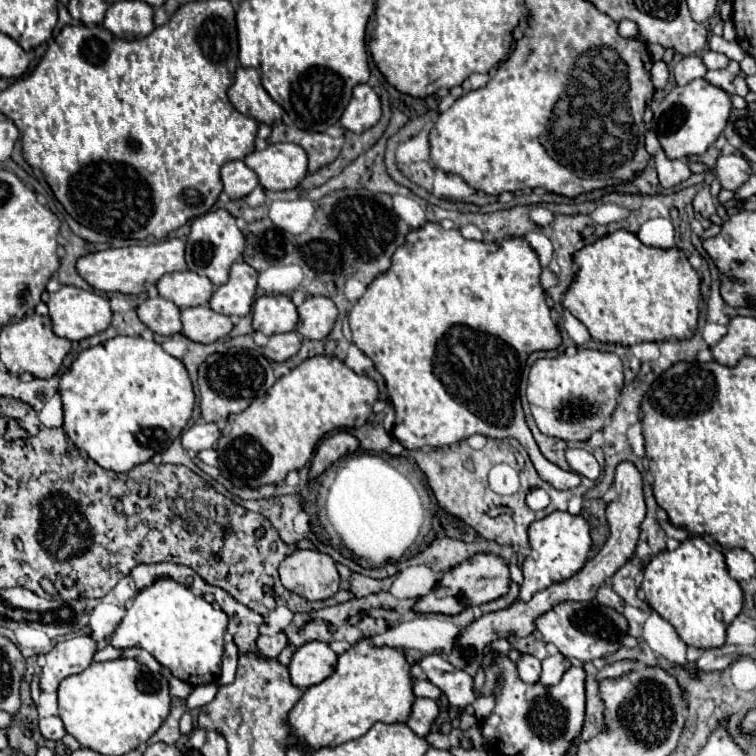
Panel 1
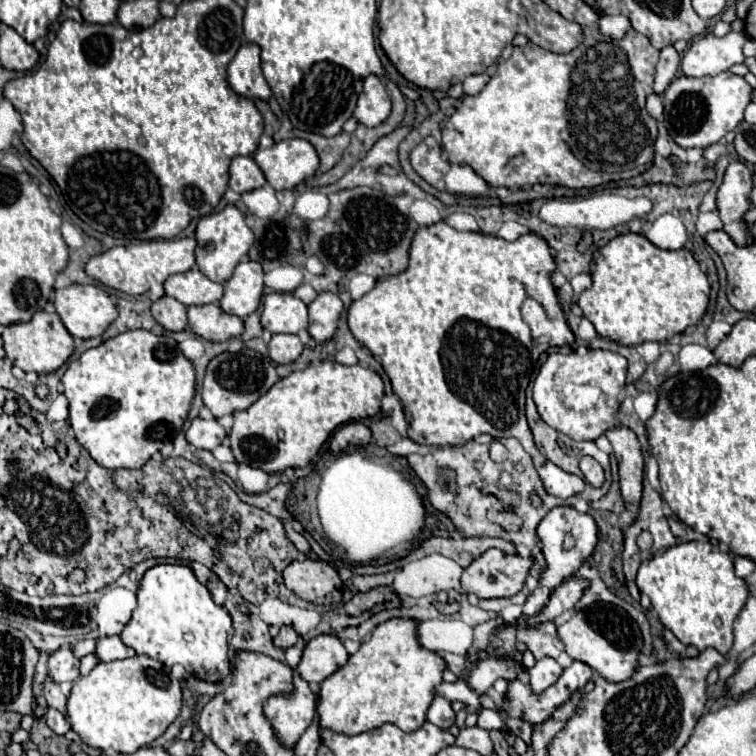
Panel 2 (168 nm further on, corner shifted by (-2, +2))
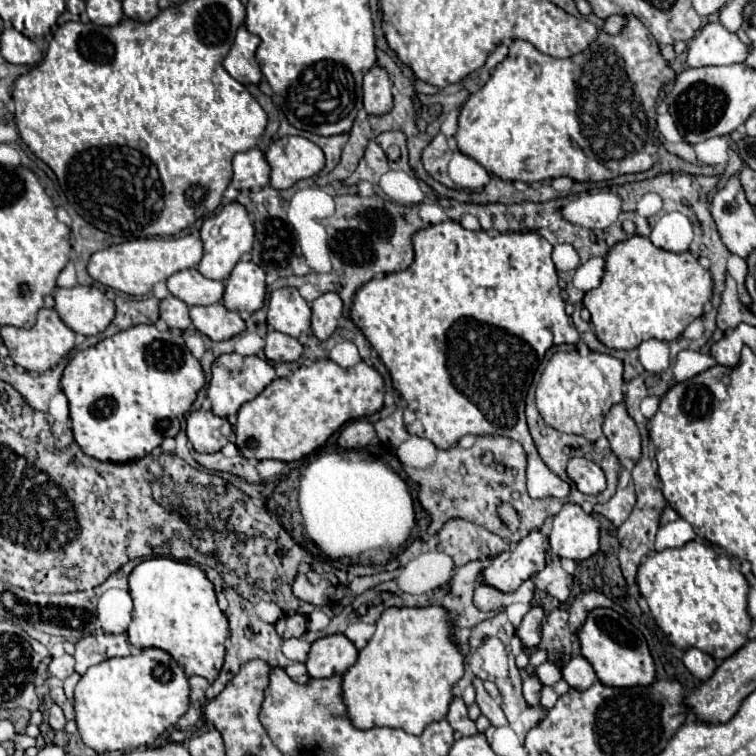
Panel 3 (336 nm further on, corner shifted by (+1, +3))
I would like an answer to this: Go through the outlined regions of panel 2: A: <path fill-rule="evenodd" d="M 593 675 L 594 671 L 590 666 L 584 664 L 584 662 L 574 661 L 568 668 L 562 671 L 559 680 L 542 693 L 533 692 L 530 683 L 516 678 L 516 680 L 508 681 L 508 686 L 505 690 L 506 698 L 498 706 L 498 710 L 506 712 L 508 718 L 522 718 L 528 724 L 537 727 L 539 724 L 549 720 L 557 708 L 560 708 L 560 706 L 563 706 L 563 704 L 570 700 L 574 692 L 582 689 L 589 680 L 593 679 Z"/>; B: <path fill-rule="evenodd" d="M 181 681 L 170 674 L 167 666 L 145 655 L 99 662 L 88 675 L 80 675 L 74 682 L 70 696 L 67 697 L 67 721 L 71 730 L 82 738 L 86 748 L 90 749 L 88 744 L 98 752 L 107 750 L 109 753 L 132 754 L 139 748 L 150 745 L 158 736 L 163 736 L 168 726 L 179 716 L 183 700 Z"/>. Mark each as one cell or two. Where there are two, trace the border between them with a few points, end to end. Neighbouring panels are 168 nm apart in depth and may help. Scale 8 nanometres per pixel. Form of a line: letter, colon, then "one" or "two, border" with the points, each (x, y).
A: one
B: one

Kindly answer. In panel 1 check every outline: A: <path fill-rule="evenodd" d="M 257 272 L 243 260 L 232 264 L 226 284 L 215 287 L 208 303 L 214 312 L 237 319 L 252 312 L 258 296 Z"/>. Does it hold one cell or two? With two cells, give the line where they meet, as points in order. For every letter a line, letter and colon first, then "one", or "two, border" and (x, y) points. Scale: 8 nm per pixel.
A: one

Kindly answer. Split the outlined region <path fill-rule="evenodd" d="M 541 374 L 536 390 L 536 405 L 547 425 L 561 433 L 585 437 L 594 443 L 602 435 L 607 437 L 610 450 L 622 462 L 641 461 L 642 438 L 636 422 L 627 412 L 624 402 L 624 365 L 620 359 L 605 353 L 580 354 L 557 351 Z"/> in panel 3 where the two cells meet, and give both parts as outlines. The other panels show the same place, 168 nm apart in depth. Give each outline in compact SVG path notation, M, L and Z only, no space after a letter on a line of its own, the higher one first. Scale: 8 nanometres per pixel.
M557 351L541 374L536 390L536 405L547 425L561 433L585 437L594 443L603 434L605 415L613 405L624 401L624 365L620 359L605 353L580 354Z
M621 401L609 410L605 415L602 431L609 441L610 450L622 462L631 459L630 463L641 461L642 438L636 422L627 412L627 406Z

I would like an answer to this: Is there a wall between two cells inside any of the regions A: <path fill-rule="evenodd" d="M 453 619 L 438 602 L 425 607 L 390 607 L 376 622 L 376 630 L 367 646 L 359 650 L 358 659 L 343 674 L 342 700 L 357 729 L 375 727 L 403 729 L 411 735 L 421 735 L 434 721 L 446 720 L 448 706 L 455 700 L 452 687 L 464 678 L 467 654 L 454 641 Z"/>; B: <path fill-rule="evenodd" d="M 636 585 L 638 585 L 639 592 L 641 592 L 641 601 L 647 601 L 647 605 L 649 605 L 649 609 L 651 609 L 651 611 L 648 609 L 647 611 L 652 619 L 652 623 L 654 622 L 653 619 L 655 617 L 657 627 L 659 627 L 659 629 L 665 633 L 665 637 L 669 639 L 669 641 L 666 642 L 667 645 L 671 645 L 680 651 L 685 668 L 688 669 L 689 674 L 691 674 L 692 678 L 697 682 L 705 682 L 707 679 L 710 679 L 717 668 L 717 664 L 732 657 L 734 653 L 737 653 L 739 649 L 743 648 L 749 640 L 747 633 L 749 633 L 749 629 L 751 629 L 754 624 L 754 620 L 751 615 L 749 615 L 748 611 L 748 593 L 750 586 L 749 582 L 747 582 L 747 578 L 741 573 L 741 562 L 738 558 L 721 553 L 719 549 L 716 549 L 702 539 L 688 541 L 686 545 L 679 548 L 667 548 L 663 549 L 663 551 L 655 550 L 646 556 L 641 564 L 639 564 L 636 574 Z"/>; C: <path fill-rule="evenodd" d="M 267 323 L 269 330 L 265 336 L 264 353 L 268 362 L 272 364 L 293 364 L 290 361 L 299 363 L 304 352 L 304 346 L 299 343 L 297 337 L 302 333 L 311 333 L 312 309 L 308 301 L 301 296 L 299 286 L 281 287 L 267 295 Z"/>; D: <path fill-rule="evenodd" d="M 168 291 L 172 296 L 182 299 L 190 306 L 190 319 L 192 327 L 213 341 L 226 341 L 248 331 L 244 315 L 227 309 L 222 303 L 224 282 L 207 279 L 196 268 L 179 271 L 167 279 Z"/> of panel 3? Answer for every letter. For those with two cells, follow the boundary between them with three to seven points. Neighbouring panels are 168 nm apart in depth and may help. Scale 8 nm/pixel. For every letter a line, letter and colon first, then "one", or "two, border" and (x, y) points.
A: one
B: two, border (681, 653), (684, 650), (695, 647), (707, 652), (718, 663)
C: two, border (269, 329), (276, 329), (296, 338)
D: two, border (221, 302), (205, 305), (190, 306)

